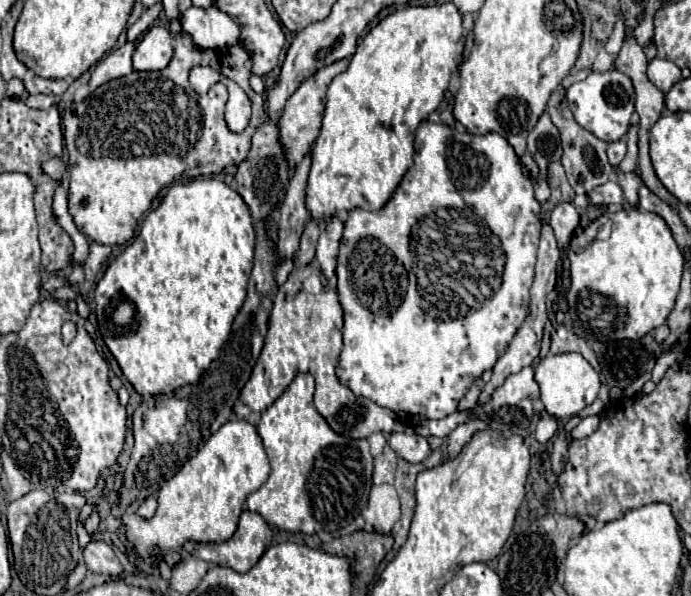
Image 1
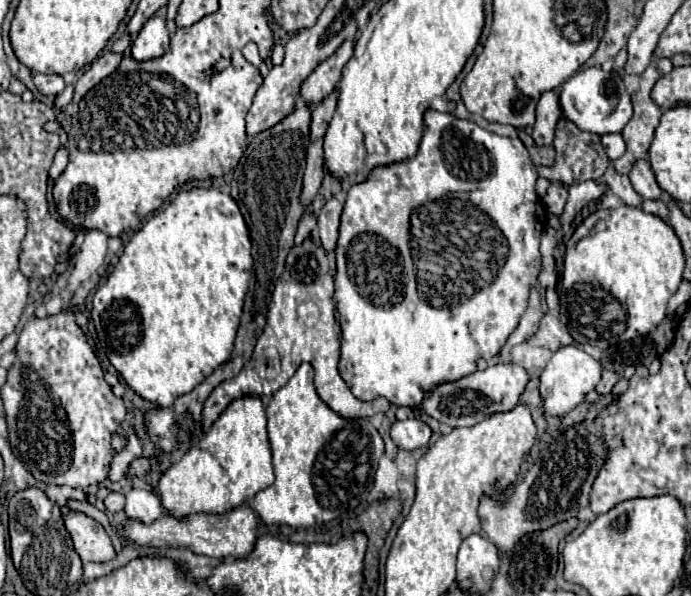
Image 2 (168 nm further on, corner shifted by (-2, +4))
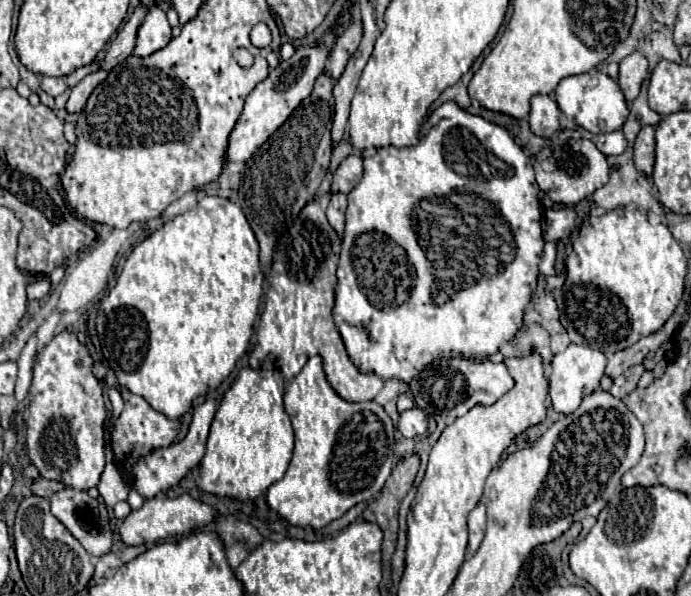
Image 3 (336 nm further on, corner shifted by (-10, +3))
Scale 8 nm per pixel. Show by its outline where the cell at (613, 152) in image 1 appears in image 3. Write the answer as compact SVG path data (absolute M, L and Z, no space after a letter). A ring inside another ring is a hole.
M615 130L615 132L609 132L609 134L599 134L599 136L595 136L595 142L597 142L597 148L605 156L623 154L623 150L627 148L627 140L625 140L621 130Z

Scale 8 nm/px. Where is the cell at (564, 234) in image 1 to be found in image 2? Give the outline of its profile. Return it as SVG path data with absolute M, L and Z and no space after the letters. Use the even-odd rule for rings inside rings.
M551 183L551 187L547 189L547 195L543 197L545 209L559 217L563 213L565 203L567 203L567 189L563 189L559 183Z

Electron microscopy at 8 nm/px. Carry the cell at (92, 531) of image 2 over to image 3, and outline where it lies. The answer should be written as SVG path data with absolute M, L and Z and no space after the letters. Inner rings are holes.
M63 488L49 498L49 504L51 504L51 514L81 542L81 546L91 556L103 556L111 550L109 514L101 498L91 498L87 492L81 492L75 488Z

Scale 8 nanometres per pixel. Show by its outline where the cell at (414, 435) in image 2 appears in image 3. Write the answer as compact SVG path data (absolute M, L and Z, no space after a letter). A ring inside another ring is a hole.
M411 408L401 412L399 416L399 424L397 424L399 432L405 438L415 438L415 436L423 436L427 432L427 414L421 408Z

